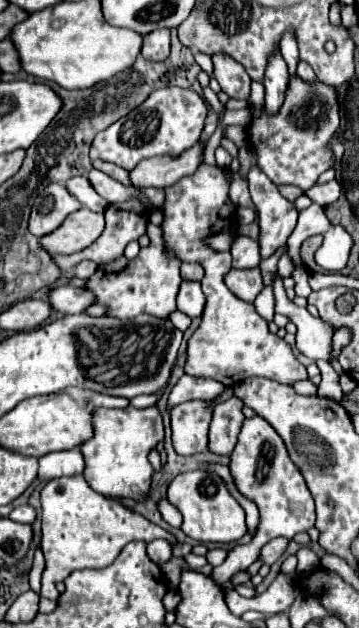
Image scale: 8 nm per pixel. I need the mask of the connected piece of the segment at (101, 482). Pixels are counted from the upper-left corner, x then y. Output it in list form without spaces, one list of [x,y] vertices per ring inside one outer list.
[[[132,405],[124,409],[94,407],[92,425],[94,437],[90,437],[90,441],[84,441],[80,445],[86,463],[82,473],[84,479],[94,491],[102,495],[130,497],[142,501],[148,493],[150,477],[154,471],[148,461],[148,451],[156,447],[158,441],[164,439],[164,425],[158,407],[156,405],[146,409],[136,409]]]

